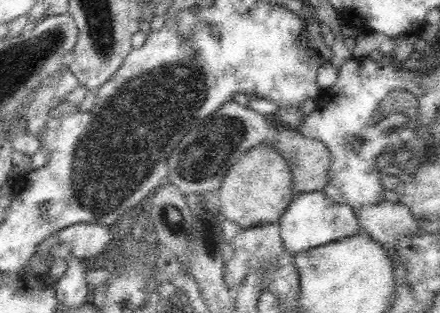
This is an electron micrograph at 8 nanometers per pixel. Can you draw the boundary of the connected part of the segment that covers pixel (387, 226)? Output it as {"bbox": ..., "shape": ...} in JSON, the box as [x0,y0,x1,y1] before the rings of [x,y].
{"bbox":[355,200,418,249],"shape":[[[382,200],[380,203],[367,203],[355,211],[355,216],[364,233],[390,249],[395,248],[402,236],[413,234],[418,227],[418,219],[402,202]]]}

